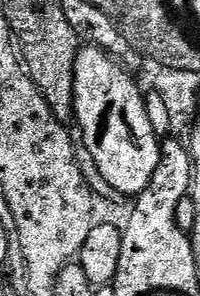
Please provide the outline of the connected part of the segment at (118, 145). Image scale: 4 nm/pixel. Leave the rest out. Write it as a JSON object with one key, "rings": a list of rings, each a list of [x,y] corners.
{"rings":[[[89,45],[82,48],[77,56],[74,65],[75,123],[83,129],[84,140],[95,157],[103,181],[123,195],[136,197],[147,189],[155,174],[161,144],[159,136],[153,132],[138,80],[133,80],[106,55],[102,48]]]}

